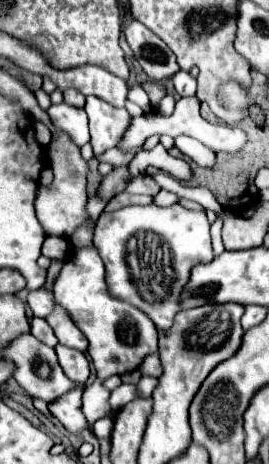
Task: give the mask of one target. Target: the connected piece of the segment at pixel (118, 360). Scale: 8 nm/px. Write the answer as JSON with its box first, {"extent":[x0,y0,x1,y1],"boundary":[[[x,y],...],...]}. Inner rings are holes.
{"extent":[53,245,157,427],"boundary":[[[93,245],[77,251],[73,257],[65,261],[55,281],[53,293],[55,293],[55,303],[69,313],[73,323],[89,339],[89,357],[97,369],[97,379],[83,391],[82,411],[87,419],[87,425],[91,427],[112,410],[108,403],[110,391],[99,383],[111,375],[123,375],[135,371],[147,355],[157,353],[157,327],[153,325],[153,321],[149,321],[149,317],[145,317],[145,313],[141,313],[141,309],[113,297],[107,291],[105,267]]]}

